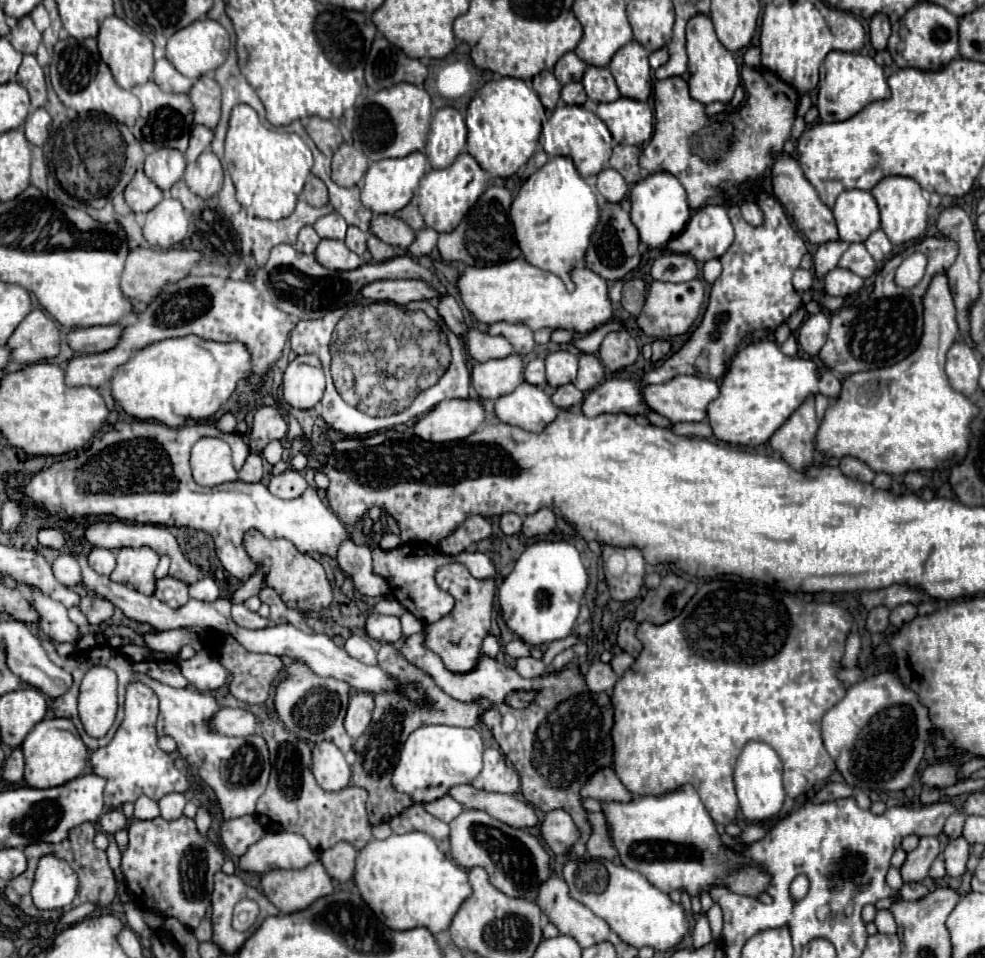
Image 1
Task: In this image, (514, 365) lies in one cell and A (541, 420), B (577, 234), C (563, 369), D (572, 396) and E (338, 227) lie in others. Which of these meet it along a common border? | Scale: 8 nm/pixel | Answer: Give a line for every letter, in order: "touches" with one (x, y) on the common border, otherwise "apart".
A: touches (510, 391)
B: apart
C: apart
D: apart
E: apart

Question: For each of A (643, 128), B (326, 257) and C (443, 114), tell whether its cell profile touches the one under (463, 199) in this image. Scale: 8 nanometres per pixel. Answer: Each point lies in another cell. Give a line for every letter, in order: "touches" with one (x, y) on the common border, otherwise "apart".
A: apart
B: apart
C: touches (452, 163)

